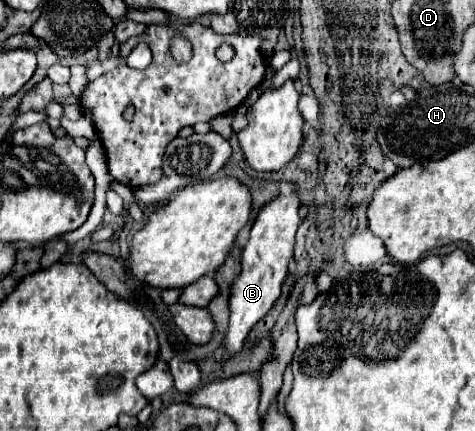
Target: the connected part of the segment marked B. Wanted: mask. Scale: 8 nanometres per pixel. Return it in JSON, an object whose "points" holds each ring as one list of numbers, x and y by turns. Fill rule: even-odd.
{"points":[[280,195,268,205,264,205,258,213,258,219,252,225,248,243,242,249,242,271,230,285,230,319,228,329,224,337,224,357,236,355,236,351,242,351,244,339,252,331,252,327,274,307,276,299,280,297,282,281,288,273,288,263,294,257,294,245,296,245,296,229,300,225,300,201,296,195]]}

